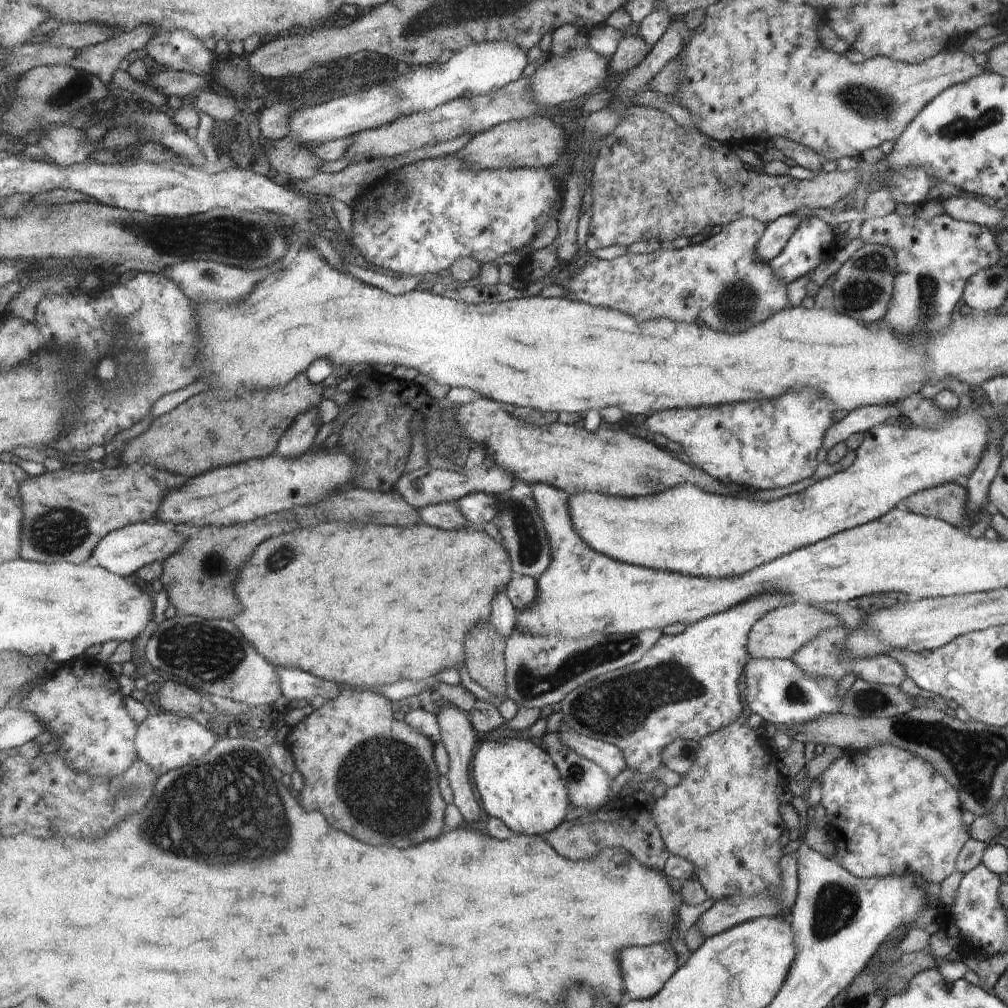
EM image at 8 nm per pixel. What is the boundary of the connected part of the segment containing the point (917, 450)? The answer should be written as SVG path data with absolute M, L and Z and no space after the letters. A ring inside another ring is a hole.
M973 392L962 393L959 406L949 414L943 427L900 428L892 421L879 424L864 435L854 462L843 471L816 481L803 491L773 501L755 501L746 497L718 494L716 491L688 483L661 493L636 497L617 497L600 493L569 496L571 519L588 546L613 559L659 571L716 580L733 579L767 565L796 549L815 545L835 534L855 529L890 513L900 500L938 485L954 483L958 476L969 476L986 453L990 428L983 415L973 406Z

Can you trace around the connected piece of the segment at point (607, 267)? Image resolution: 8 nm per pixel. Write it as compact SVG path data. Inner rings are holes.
M744 217L724 225L717 234L697 244L681 249L660 249L651 253L633 252L610 260L590 257L578 272L558 279L558 287L566 292L562 297L572 301L588 303L633 316L638 322L666 317L676 322L688 322L694 326L708 326L716 332L738 334L750 330L756 324L763 324L779 311L790 308L786 286L766 261L757 255L757 242L763 238L767 225L760 219Z

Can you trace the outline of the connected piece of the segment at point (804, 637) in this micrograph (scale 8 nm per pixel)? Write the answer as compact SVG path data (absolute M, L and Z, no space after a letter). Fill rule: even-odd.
M794 600L778 609L771 610L770 613L755 622L751 636L748 637L747 651L757 659L791 659L812 638L819 636L823 630L836 625L842 624L833 614L808 602Z

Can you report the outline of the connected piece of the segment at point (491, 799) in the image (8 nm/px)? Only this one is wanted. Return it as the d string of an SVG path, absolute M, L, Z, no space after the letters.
M530 739L484 741L476 753L474 768L474 782L484 810L520 835L540 836L558 828L572 804L566 780L554 763Z

